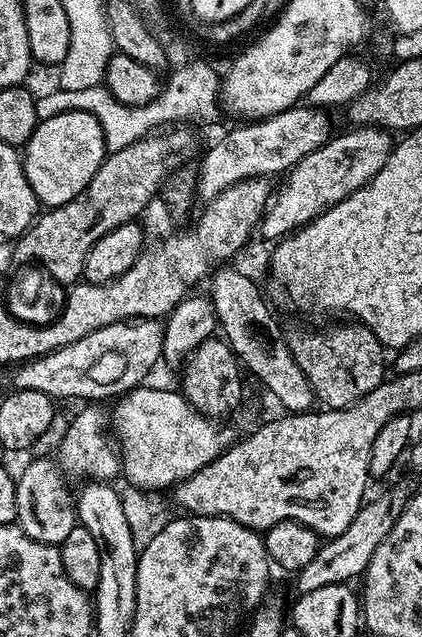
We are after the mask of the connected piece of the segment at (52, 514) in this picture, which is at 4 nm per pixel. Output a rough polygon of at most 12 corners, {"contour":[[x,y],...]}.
{"contour":[[34,457],[16,475],[16,520],[58,547],[76,503],[57,462]]}

